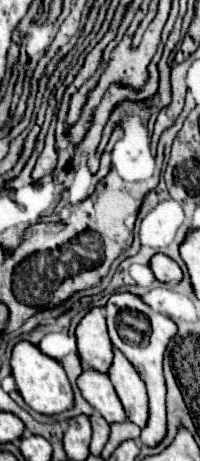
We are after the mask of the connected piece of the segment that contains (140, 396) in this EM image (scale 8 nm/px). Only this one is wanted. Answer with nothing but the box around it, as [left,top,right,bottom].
[109,350,149,428]

